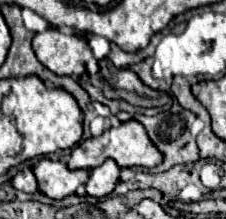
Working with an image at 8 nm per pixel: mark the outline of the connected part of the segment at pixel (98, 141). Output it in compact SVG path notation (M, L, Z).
M128 120L122 122L118 128L108 128L104 130L102 136L98 138L90 138L80 142L74 150L72 156L68 160L68 168L76 170L76 168L84 168L84 170L92 170L96 166L100 166L106 158L116 160L116 164L120 164L120 168L132 168L132 166L144 166L144 168L154 168L162 162L162 154L152 146L144 126L136 120Z

